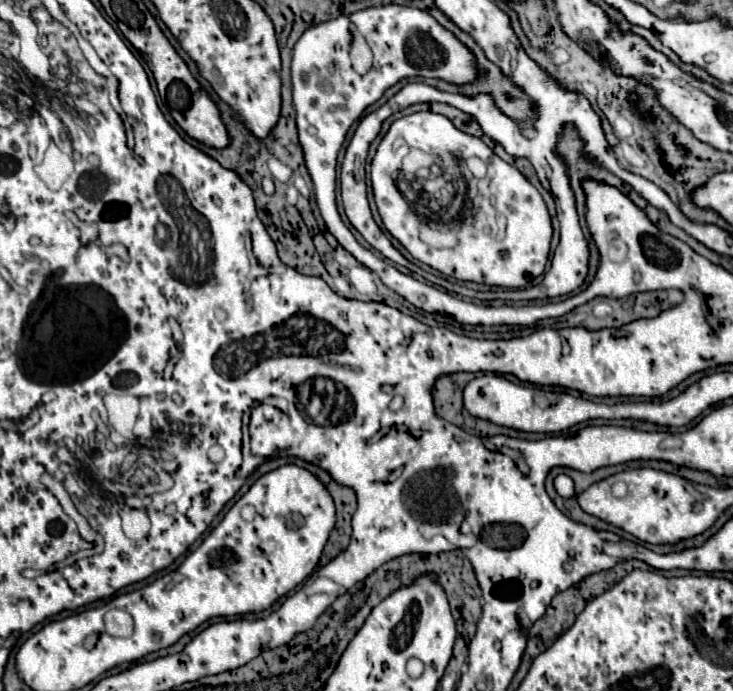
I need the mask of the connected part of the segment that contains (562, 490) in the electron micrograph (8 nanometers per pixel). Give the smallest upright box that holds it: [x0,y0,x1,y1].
[554,474,574,498]

